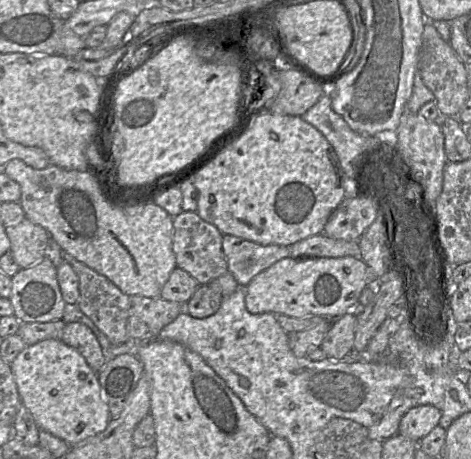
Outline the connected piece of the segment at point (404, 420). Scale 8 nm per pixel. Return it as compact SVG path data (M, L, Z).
M432 405L414 407L401 418L398 433L419 442L439 425L441 415L441 411Z

